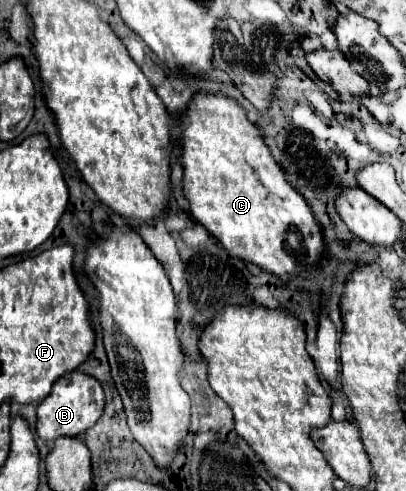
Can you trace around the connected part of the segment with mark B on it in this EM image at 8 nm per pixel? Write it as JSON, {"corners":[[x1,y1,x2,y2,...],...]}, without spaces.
{"corners":[[78,369,62,375,54,383,52,393,38,407,38,425,36,425,38,437,44,441,54,441,58,437,76,437,78,433,96,425,96,421,104,413,104,401,106,397,102,383,96,377,86,375]]}

